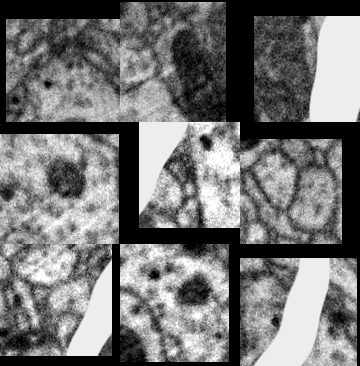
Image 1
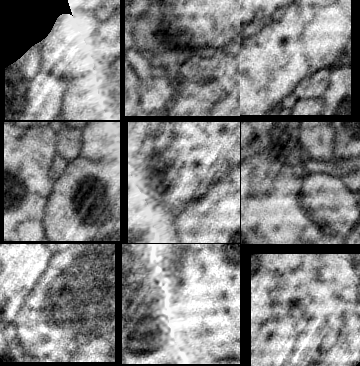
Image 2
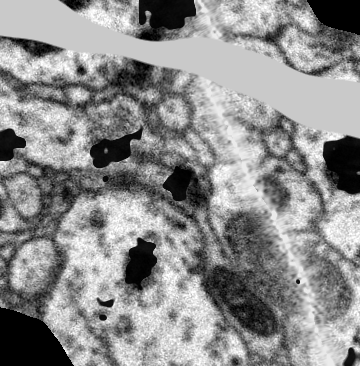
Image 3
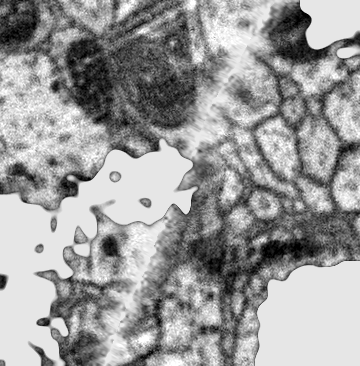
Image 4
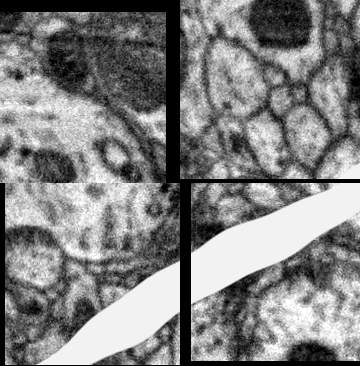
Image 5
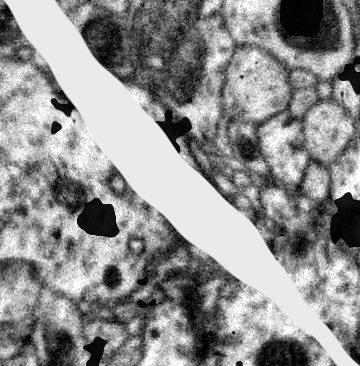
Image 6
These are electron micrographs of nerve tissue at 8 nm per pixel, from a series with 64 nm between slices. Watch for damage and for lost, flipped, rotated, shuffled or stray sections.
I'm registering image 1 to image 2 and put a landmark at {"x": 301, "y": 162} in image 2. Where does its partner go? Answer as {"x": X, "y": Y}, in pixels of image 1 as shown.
{"x": 84, "y": 268}

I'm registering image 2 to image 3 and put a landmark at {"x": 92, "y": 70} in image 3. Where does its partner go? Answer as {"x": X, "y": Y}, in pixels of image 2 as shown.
{"x": 219, "y": 29}

